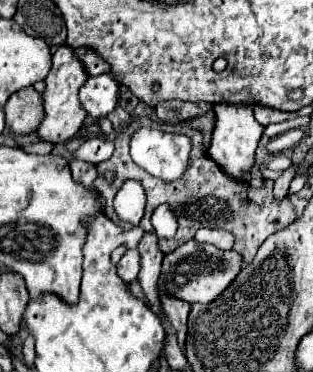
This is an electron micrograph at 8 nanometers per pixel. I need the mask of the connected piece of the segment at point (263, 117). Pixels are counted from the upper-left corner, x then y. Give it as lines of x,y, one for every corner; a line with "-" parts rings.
255,107
255,119
261,125
269,125
269,123
275,123
275,121
285,121
285,113
283,111
275,111
275,109

